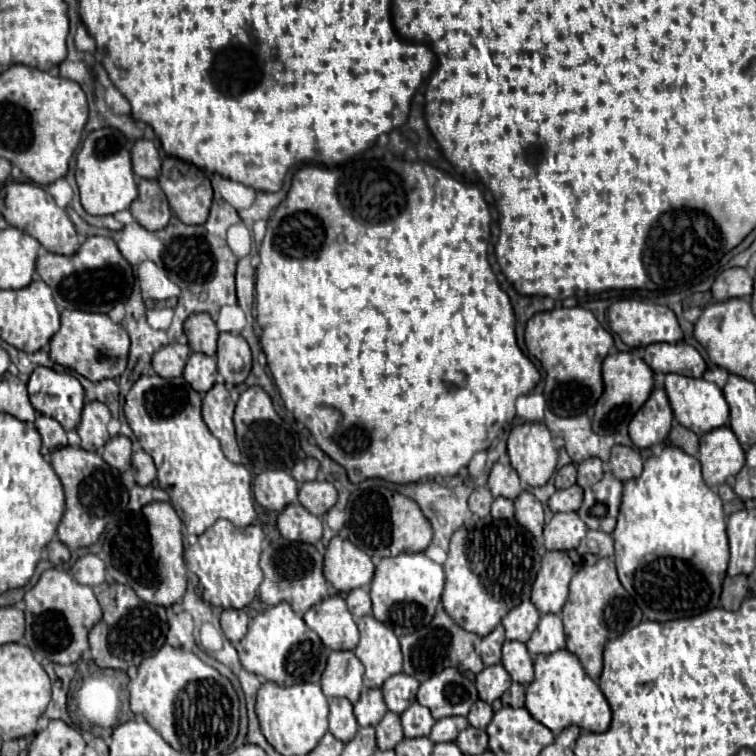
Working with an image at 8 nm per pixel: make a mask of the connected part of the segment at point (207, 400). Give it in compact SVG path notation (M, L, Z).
M214 384L212 390L206 392L202 404L202 416L210 432L220 440L222 450L228 460L240 462L240 448L234 434L234 402L224 384Z

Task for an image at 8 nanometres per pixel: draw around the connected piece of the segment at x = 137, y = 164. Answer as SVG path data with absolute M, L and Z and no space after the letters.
M138 140L132 148L132 166L134 174L140 178L156 180L160 174L160 154L152 140Z

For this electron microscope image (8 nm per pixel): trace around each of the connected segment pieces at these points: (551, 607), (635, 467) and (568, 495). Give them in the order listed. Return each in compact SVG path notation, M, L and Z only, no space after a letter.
M556 550L542 556L542 568L532 586L532 602L542 614L558 614L568 598L568 584L576 574L576 564L568 552Z
M614 446L612 448L612 456L610 456L610 468L612 474L626 482L632 478L638 478L642 472L642 458L638 454L636 448L628 448L628 446Z
M578 484L564 490L556 490L548 500L552 512L572 512L578 510L580 504L582 504L582 488Z

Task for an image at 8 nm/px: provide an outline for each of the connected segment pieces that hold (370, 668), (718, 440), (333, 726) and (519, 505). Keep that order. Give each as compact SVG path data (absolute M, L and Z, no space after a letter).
M374 616L358 618L360 642L356 656L364 664L364 684L380 688L390 676L402 672L402 652L396 634Z
M728 426L716 428L700 438L702 476L710 488L726 482L728 476L736 476L744 466L744 450Z
M346 698L330 700L330 732L342 742L350 742L358 732L358 722L354 718L350 700Z
M522 492L516 500L516 520L528 528L534 536L542 536L542 526L544 526L544 510L542 504L536 500L534 494Z

